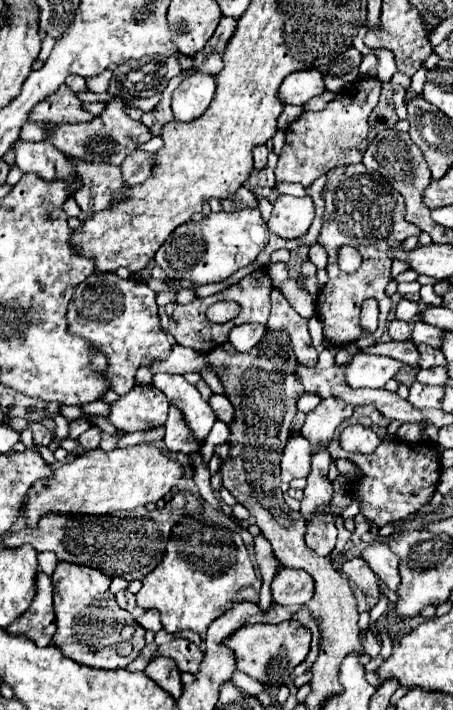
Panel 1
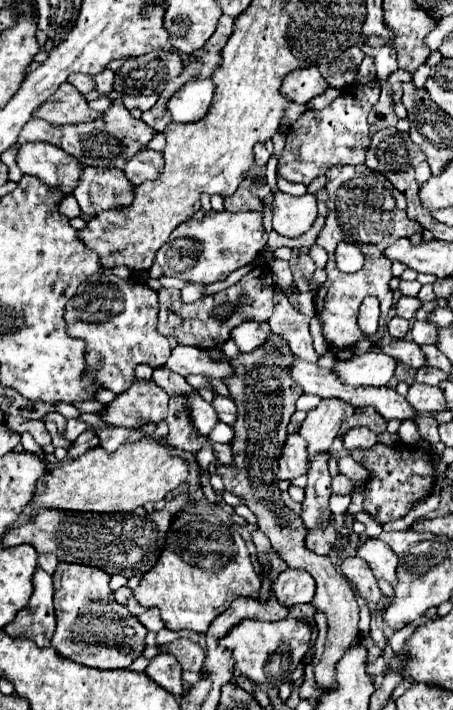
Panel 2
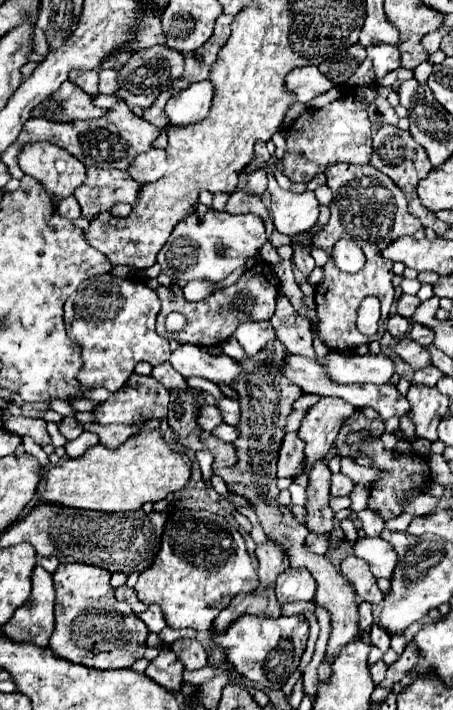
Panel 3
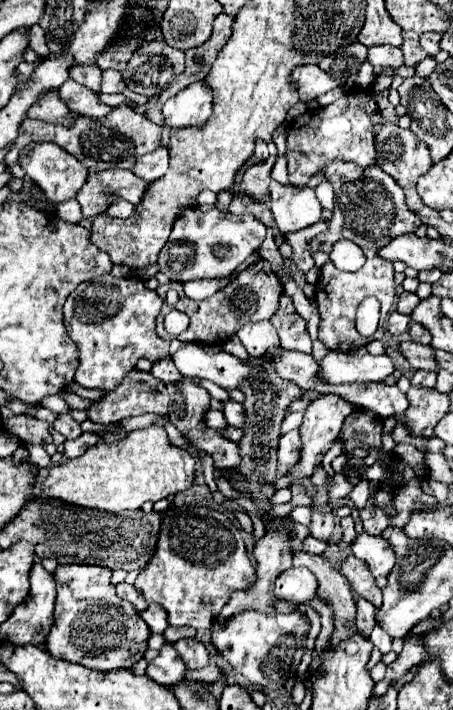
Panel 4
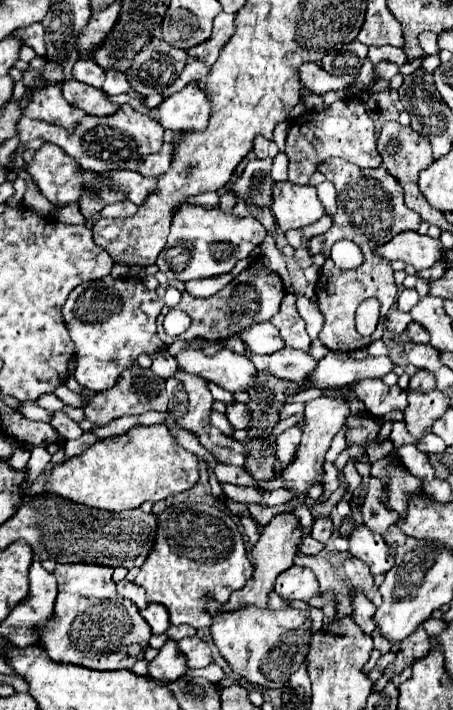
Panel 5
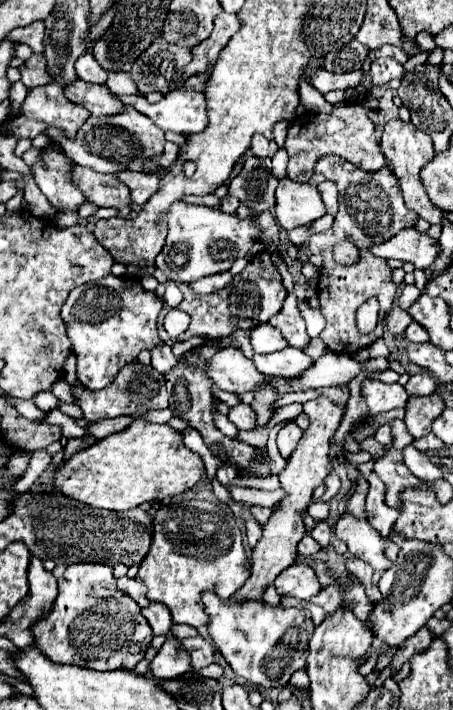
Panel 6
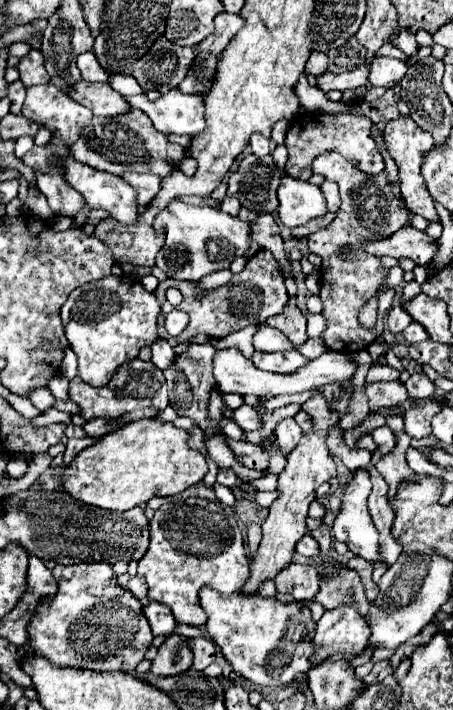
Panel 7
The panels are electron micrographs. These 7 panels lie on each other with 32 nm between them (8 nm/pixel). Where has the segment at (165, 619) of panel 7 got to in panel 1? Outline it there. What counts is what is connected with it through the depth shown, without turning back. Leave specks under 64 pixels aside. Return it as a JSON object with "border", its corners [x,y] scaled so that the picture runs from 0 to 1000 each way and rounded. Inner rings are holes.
{"border":[[[322,859],[322,865],[318,865],[318,868],[309,868],[300,876],[305,876],[309,882],[318,882],[322,887],[336,887],[336,890],[349,890],[349,887],[358,885],[349,859]]]}

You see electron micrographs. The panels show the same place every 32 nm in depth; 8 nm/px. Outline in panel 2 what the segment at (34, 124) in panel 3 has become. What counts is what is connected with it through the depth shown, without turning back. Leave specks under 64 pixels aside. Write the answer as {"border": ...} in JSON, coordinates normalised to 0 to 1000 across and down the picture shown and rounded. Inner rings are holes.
{"border":[[[265,138],[247,144],[247,149],[212,169],[203,172],[181,172],[181,175],[141,175],[141,177],[119,177],[97,169],[66,169],[51,179],[40,203],[60,200],[110,200],[124,203],[128,208],[141,208],[155,220],[168,220],[190,234],[256,234],[274,237],[278,225],[291,223],[313,206],[322,206],[340,194],[340,183],[322,177],[313,169],[300,169],[287,163],[283,152]]]}

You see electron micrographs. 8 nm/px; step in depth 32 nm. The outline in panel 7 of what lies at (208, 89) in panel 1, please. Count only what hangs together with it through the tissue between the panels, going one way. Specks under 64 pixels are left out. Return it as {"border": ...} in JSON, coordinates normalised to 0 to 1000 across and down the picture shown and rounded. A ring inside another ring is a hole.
{"border":[[[393,124],[358,132],[344,144],[331,144],[322,132],[278,135],[291,152],[313,155],[344,180],[362,189],[433,192],[450,183],[450,138],[442,132],[402,132]]]}

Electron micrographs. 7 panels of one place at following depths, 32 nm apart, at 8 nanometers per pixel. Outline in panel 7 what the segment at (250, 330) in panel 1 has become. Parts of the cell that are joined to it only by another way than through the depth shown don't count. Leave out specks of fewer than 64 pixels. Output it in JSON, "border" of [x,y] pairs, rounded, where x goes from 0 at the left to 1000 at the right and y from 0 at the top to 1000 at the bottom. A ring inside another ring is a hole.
{"border":[[[578,456],[565,470],[561,470],[561,493],[565,496],[614,496],[614,493],[640,493],[649,490],[640,485],[640,479],[609,462],[592,462],[587,456]]]}

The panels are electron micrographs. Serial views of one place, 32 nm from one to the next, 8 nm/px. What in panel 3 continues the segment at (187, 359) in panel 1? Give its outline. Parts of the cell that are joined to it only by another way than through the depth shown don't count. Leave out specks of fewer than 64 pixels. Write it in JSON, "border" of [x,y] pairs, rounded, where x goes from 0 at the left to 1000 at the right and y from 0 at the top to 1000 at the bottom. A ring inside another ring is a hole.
{"border":[[[406,485],[393,487],[375,501],[375,515],[397,524],[406,532],[415,530],[446,530],[481,541],[508,544],[530,530],[530,515],[521,507],[503,504],[499,499],[468,501],[442,487]]]}

